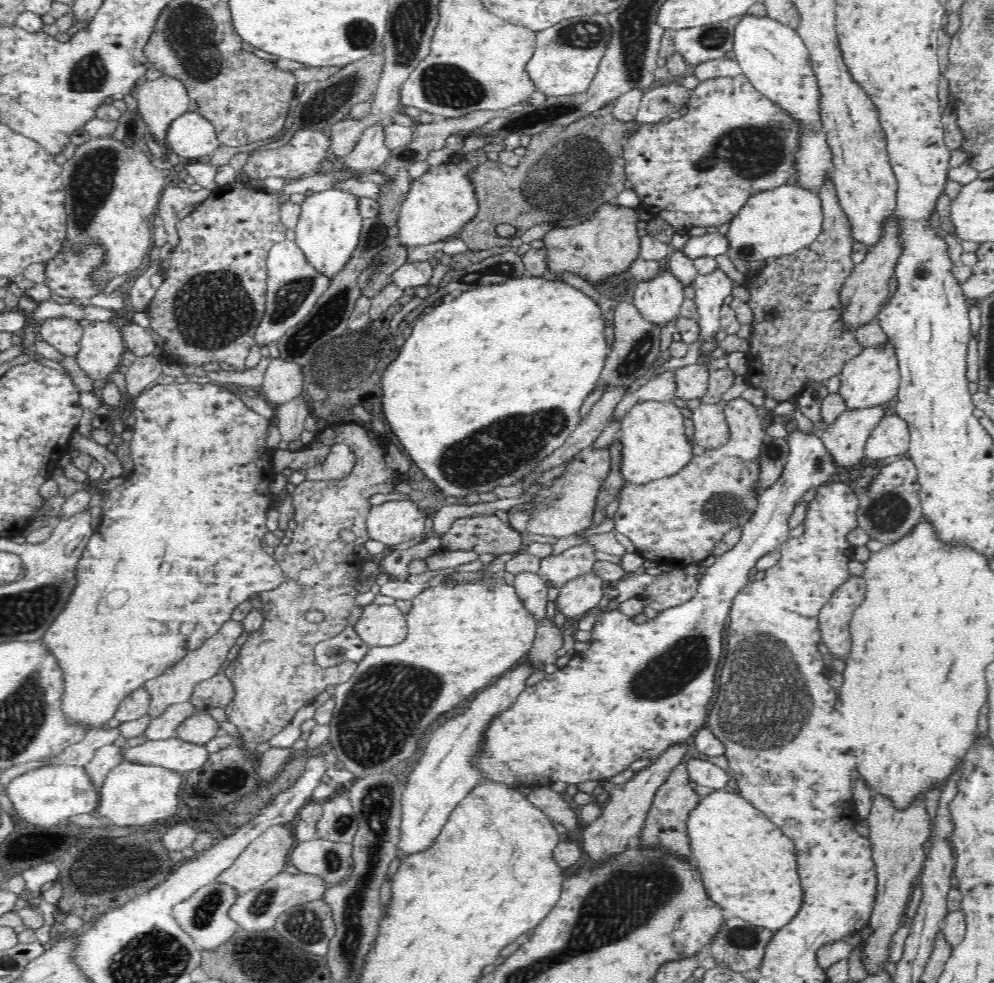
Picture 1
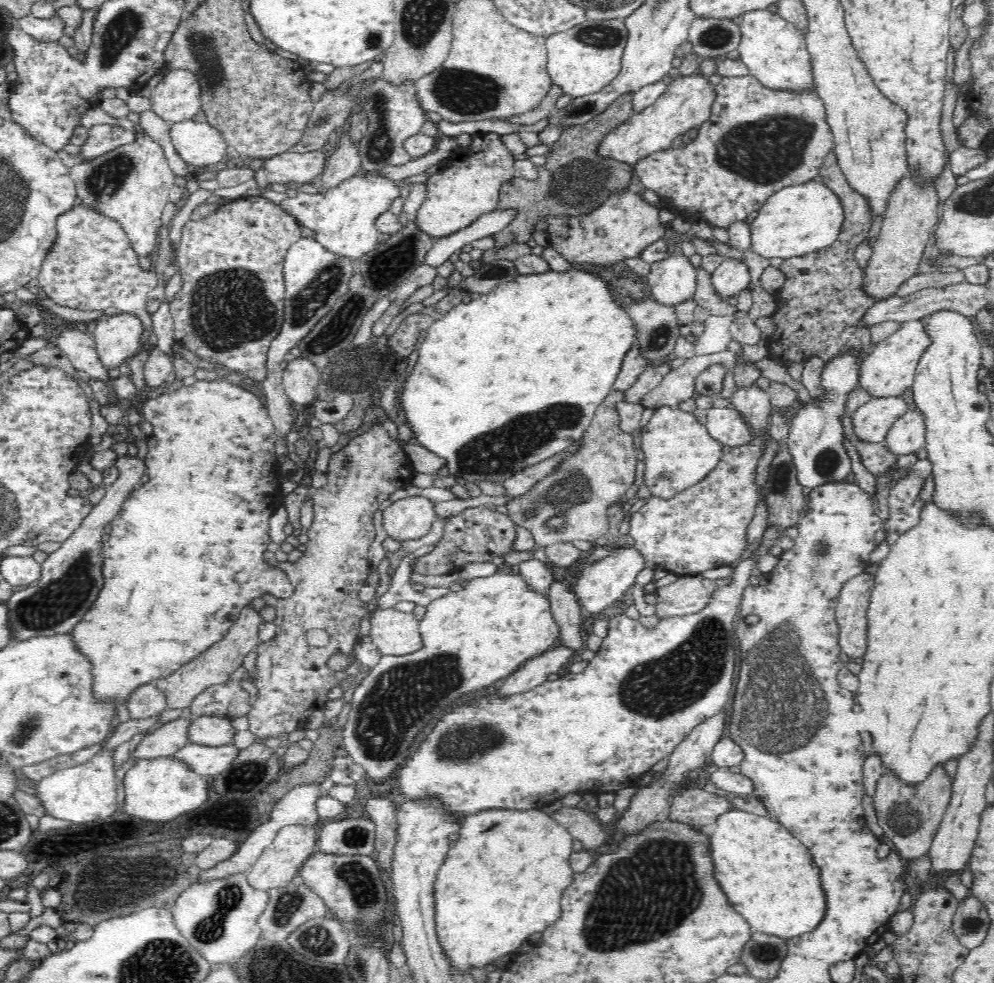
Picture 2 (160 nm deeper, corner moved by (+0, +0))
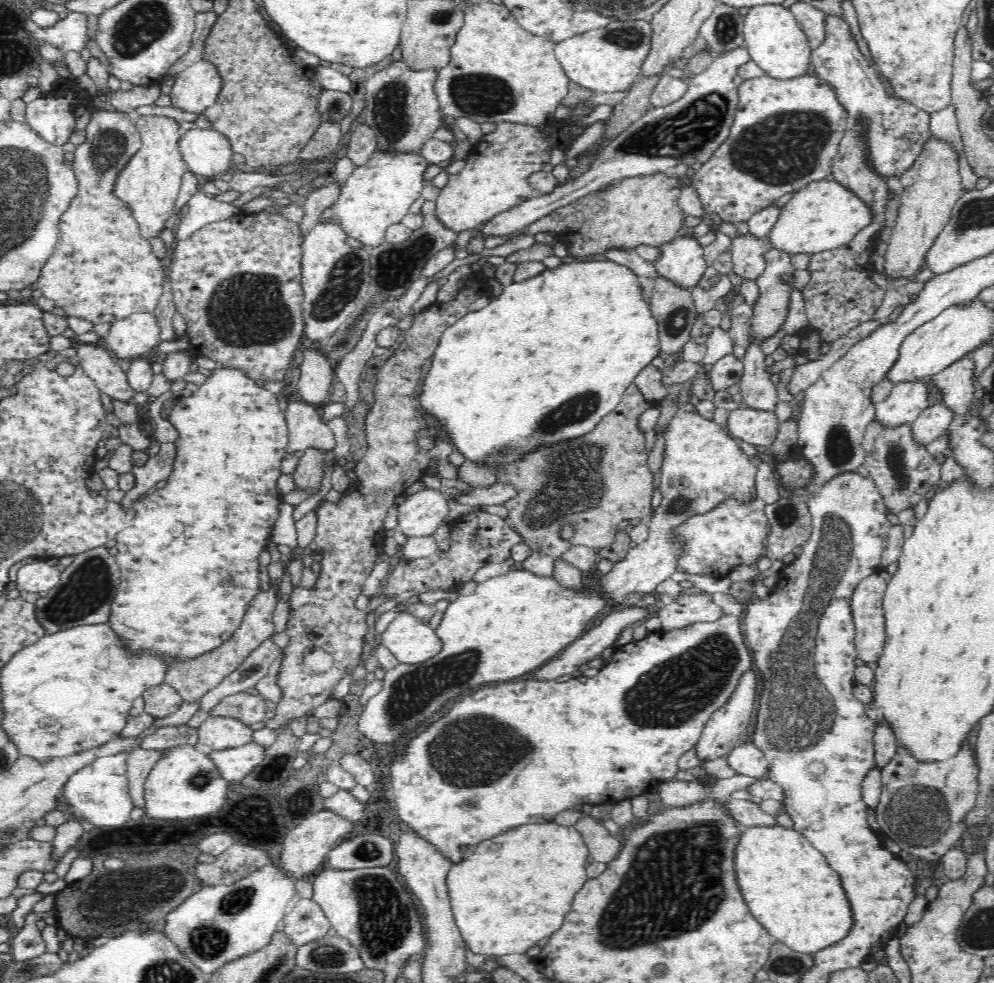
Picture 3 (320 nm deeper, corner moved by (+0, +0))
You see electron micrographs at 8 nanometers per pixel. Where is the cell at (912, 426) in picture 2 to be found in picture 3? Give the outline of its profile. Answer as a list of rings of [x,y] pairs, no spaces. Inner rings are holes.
[[[941,404],[926,407],[918,413],[913,421],[907,424],[911,440],[914,444],[922,446],[930,444],[944,434],[943,430],[950,419],[951,412]]]

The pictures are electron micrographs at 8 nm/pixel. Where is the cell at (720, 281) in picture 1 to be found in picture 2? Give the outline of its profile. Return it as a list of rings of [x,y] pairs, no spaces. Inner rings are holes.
[[[723,258],[721,264],[711,273],[710,280],[717,298],[728,300],[748,288],[751,277],[745,262]]]

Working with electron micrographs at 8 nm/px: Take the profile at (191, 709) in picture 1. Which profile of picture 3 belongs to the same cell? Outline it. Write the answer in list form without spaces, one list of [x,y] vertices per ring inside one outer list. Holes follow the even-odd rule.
[[[136,748],[130,751],[127,756],[127,780],[129,786],[129,795],[133,800],[134,807],[143,809],[142,785],[146,775],[150,769],[160,760],[164,758],[164,754],[172,749],[159,750],[152,748],[152,750]]]

